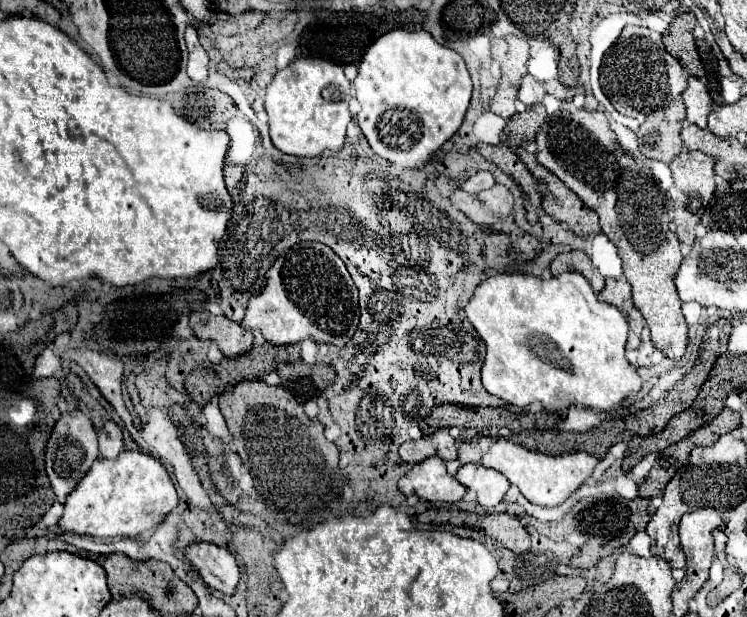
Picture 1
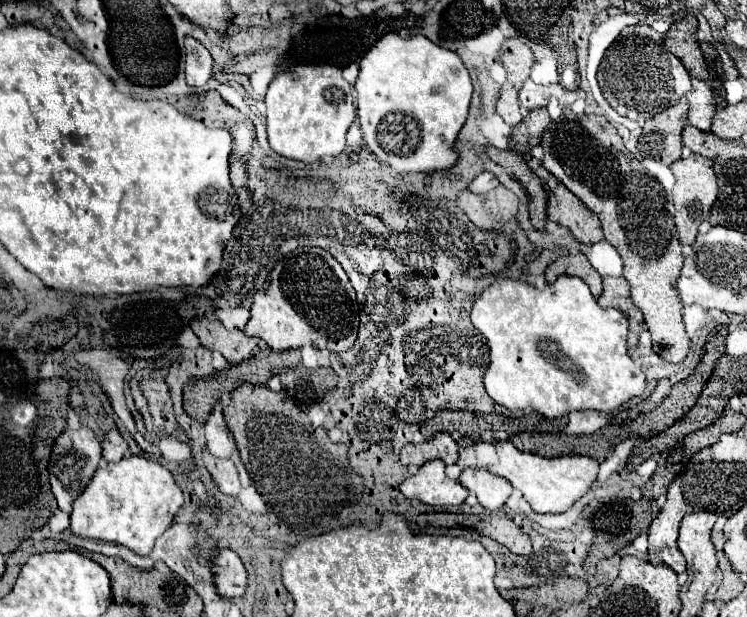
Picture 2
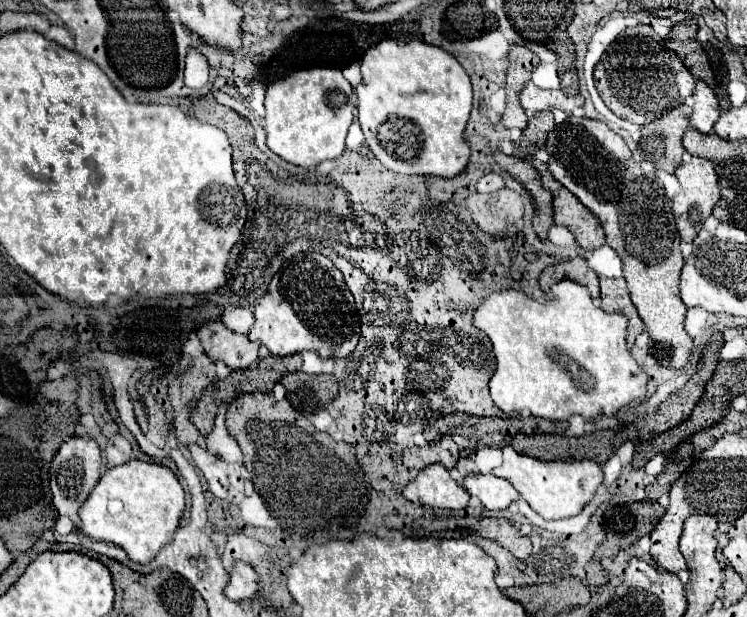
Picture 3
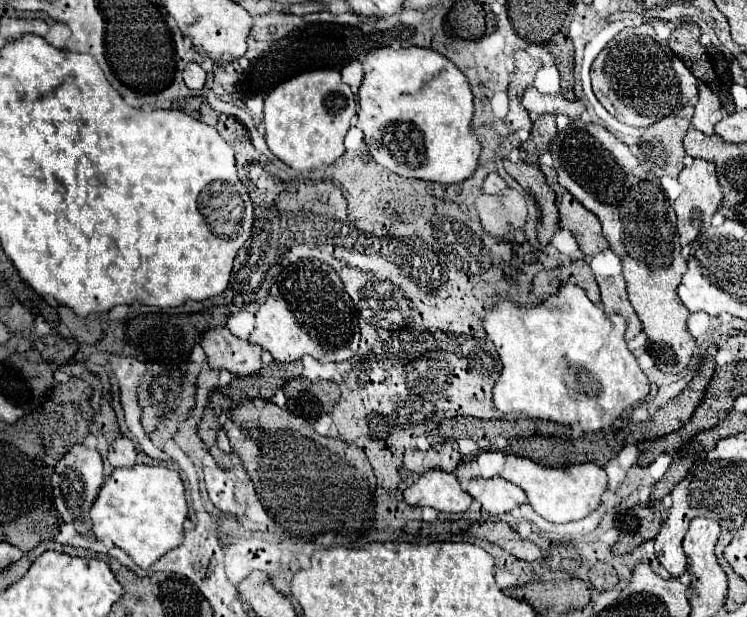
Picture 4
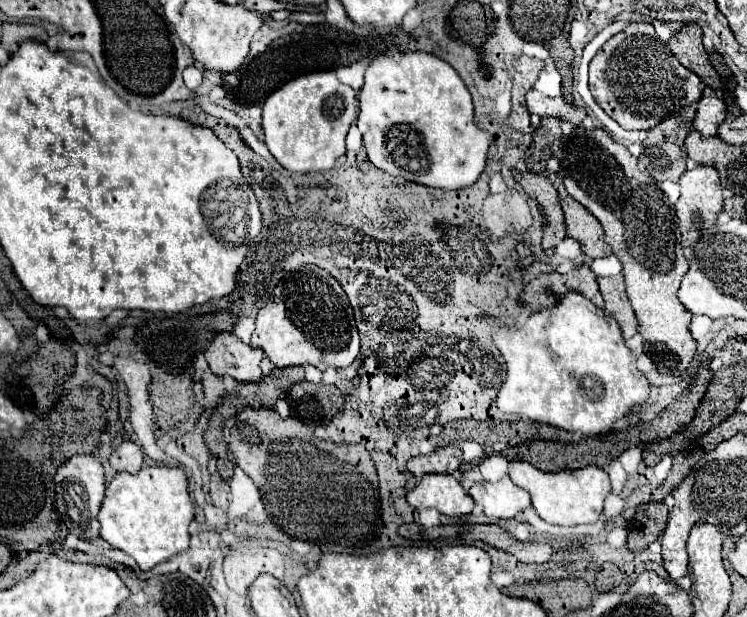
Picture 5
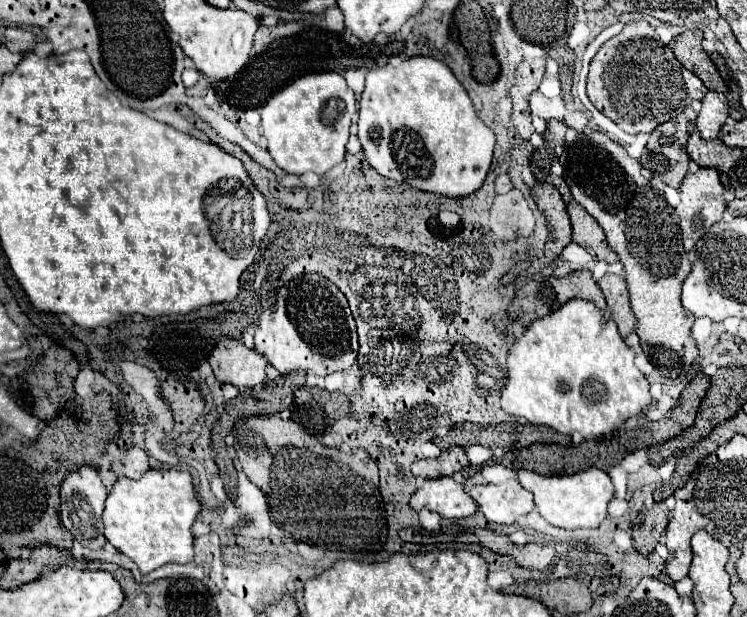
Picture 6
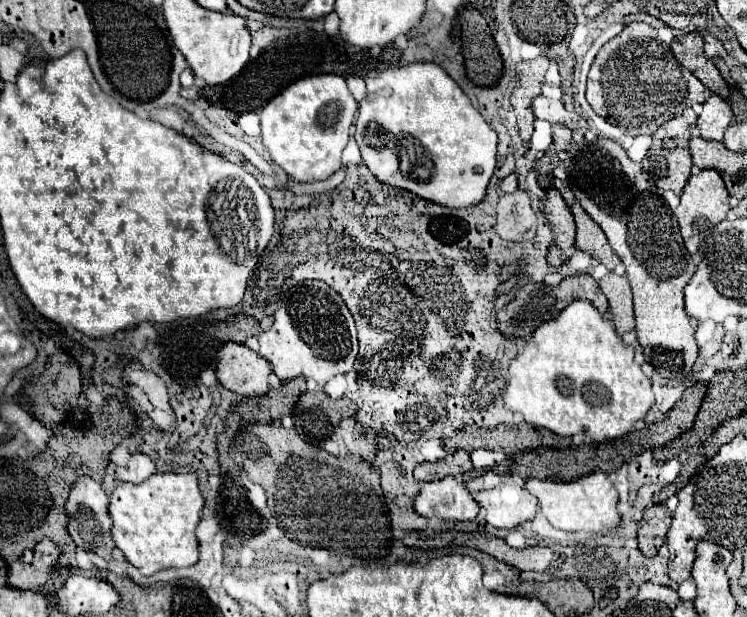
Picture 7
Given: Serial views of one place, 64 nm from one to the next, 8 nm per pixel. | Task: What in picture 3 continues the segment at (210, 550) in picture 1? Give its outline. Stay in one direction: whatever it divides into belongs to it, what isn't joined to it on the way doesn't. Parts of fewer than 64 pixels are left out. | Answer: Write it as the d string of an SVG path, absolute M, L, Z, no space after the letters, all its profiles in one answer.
M238 564L230 584L226 588L226 596L230 596L232 600L254 600L260 598L260 590L258 590L258 574L254 572L252 566L248 564Z

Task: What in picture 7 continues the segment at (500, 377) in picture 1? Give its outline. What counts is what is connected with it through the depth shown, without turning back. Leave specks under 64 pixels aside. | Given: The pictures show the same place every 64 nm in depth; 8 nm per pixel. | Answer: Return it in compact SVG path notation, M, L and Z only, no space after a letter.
M574 300L556 320L536 328L524 352L510 364L510 382L504 402L508 410L520 412L528 424L546 428L558 436L582 434L590 442L608 442L630 434L636 422L646 418L656 400L650 380L634 360L634 348L620 340L612 322L604 320L590 302Z

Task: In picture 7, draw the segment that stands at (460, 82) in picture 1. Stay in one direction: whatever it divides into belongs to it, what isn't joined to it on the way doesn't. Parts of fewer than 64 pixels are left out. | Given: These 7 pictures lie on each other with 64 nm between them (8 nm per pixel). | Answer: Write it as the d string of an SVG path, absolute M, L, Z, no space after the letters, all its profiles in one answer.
M414 62L396 70L384 70L376 78L366 78L366 86L368 94L358 108L354 138L374 178L446 208L470 208L480 204L496 168L498 138L462 88L432 62Z

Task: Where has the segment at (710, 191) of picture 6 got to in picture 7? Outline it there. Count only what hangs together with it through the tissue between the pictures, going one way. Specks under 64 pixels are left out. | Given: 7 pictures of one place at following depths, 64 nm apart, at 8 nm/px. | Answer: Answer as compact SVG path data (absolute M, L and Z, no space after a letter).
M700 170L700 172L690 176L690 180L686 182L686 186L682 190L680 206L676 208L680 234L682 234L686 250L690 254L694 254L698 250L698 246L704 240L706 232L726 218L728 210L730 210L728 192L726 192L726 186L724 186L724 182L722 182L722 178L720 178L720 174L716 170Z

